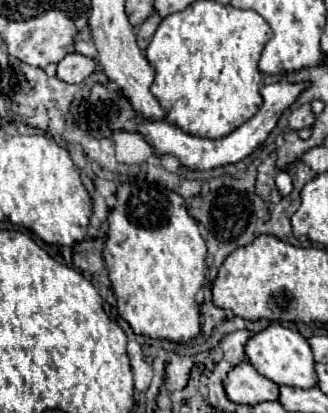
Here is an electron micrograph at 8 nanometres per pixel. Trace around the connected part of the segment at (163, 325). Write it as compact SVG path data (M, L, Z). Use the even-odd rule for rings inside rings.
M123 182L117 188L117 206L109 214L103 258L117 298L117 312L131 324L135 334L163 338L169 342L187 342L201 334L201 312L195 302L195 294L205 282L207 246L199 234L197 222L189 216L185 200L179 194L167 188L161 190L157 182Z

